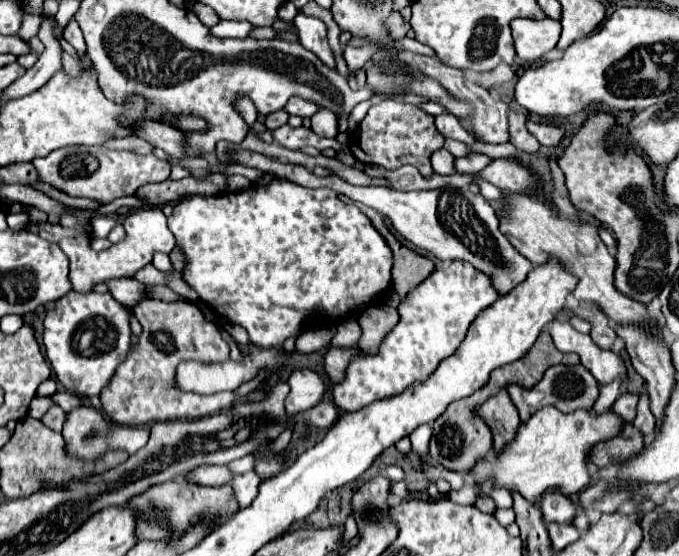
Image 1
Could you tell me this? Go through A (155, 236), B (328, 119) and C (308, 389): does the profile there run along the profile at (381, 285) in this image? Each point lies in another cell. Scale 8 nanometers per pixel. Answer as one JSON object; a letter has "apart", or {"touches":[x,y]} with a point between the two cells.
{"A":{"touches":[171,231]},"B":"apart","C":"apart"}

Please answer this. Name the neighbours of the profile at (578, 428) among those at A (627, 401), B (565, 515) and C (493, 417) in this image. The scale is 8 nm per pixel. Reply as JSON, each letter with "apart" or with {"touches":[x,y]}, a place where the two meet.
{"A":{"touches":[619,415]},"B":{"touches":[552,489]},"C":{"touches":[511,440]}}

